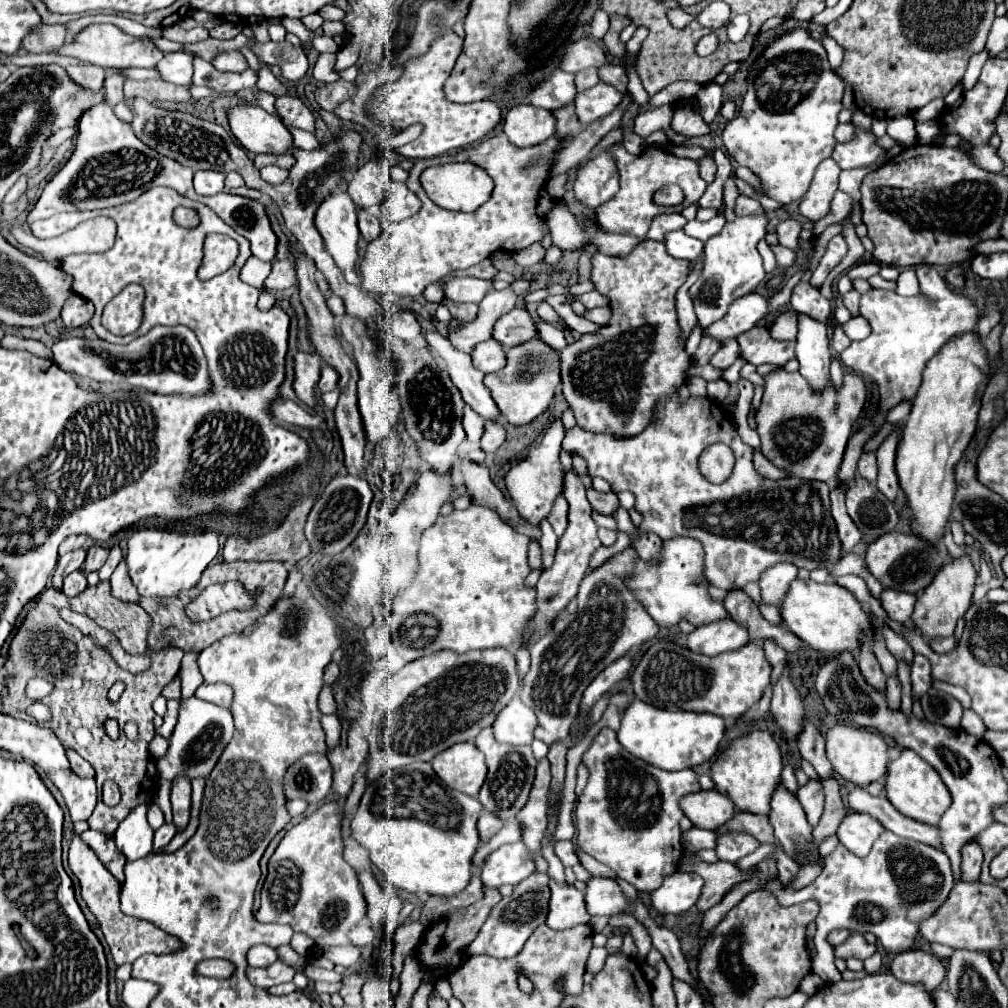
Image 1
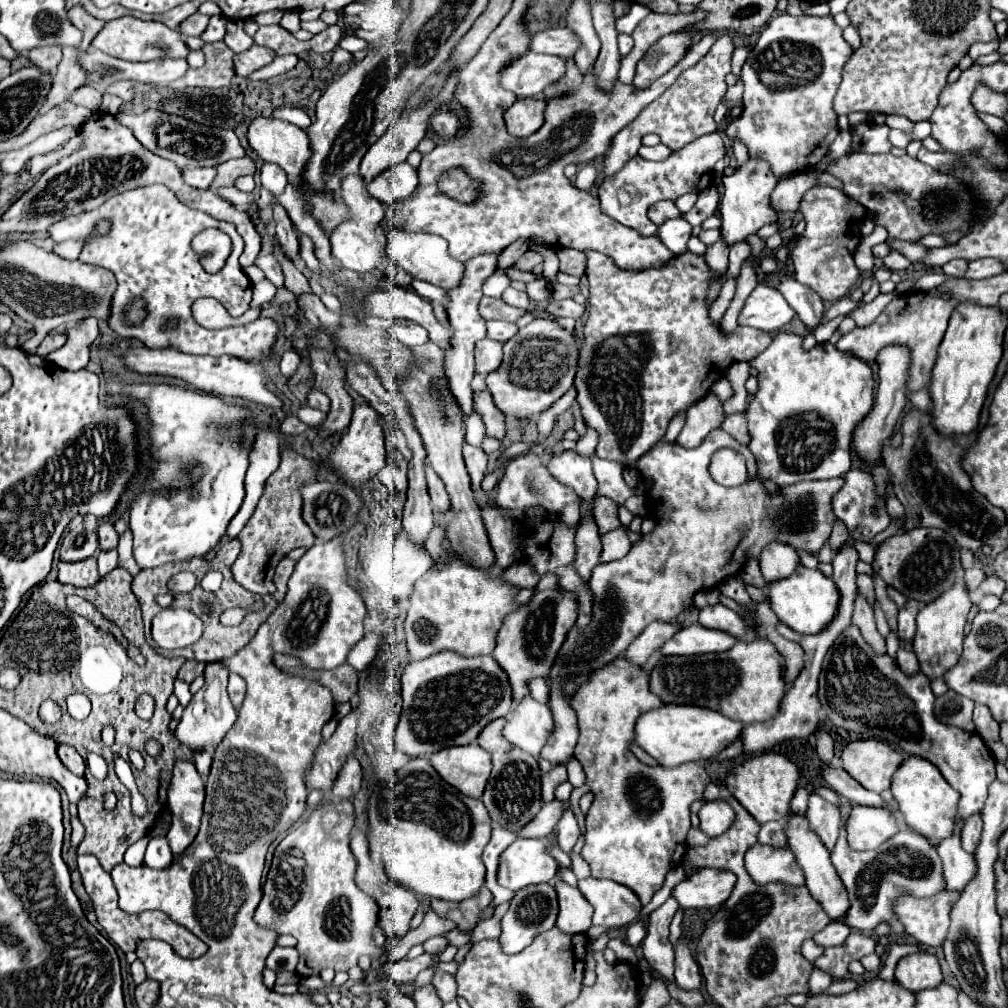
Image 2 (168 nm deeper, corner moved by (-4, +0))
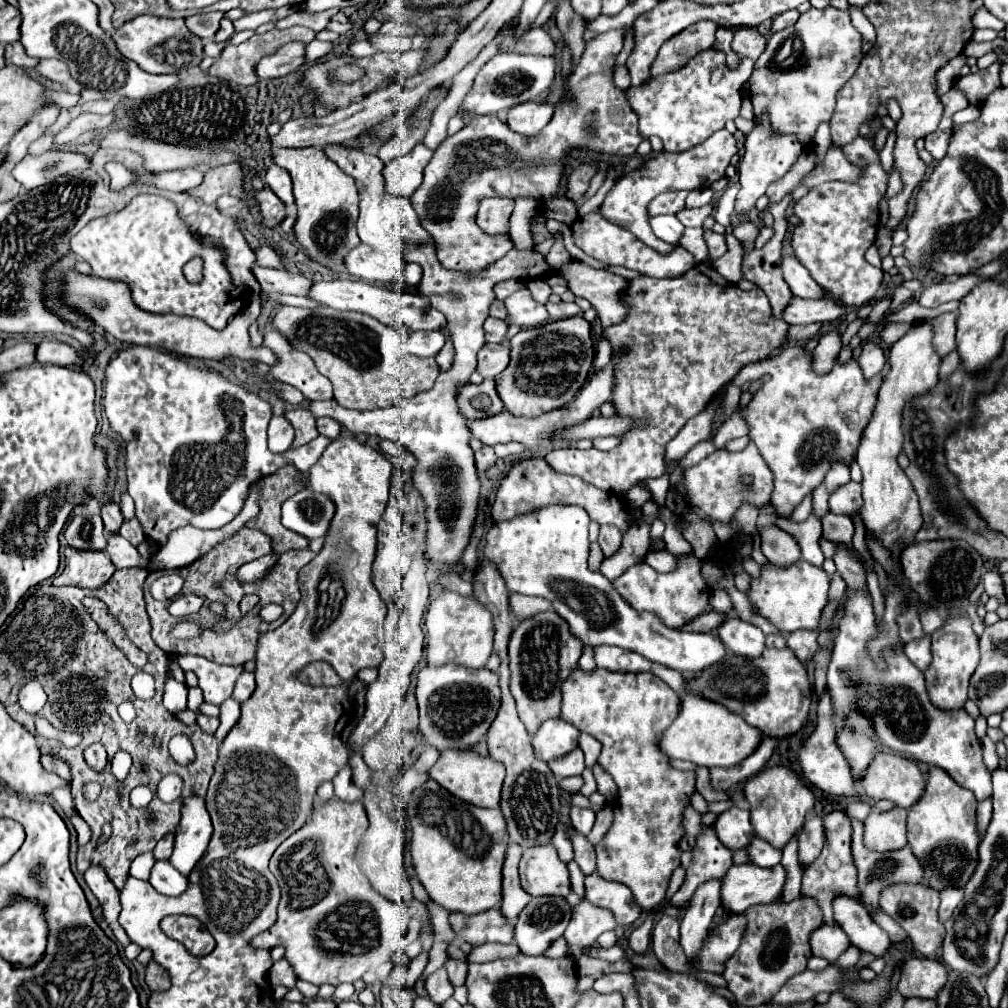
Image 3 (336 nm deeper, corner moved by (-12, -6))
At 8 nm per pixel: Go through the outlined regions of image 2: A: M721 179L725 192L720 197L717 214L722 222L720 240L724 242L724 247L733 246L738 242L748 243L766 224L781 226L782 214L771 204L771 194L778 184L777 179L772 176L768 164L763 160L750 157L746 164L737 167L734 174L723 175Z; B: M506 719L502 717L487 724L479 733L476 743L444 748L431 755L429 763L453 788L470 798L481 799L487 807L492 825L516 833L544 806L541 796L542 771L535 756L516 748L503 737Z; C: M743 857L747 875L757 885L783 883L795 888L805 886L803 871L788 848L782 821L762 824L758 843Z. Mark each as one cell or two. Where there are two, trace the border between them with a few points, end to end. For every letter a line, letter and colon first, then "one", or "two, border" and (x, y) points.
A: one
B: two, border (476, 743), (491, 757), (490, 774), (480, 798)
C: two, border (758, 843), (761, 842), (767, 846), (779, 848), (787, 847)

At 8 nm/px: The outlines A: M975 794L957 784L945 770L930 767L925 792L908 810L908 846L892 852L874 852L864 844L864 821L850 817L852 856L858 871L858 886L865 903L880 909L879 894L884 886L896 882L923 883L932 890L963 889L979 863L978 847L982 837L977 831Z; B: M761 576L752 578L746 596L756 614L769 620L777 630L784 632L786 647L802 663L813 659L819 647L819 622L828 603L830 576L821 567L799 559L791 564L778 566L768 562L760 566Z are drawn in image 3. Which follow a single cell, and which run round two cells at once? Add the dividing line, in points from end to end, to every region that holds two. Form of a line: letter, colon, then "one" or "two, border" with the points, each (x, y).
A: two, border (908, 844), (911, 852), (918, 859), (922, 871), (922, 882)
B: two, border (817, 629), (795, 629), (786, 635)

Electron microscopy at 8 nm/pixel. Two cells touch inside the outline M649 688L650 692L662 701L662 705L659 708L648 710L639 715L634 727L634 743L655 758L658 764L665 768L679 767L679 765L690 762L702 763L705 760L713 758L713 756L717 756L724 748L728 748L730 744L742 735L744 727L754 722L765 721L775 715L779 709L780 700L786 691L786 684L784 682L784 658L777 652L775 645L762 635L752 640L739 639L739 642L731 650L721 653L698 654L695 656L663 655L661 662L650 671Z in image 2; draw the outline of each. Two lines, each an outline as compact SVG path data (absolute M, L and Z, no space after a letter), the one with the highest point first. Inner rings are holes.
M762 636L752 640L739 639L739 642L721 653L698 654L695 656L663 655L649 676L650 692L655 694L662 705L691 705L716 710L744 727L754 722L765 721L775 715L780 700L786 691L784 682L784 658L775 645Z
M661 705L639 715L634 727L634 743L665 768L697 762L717 756L742 735L743 724L721 712L691 705Z

